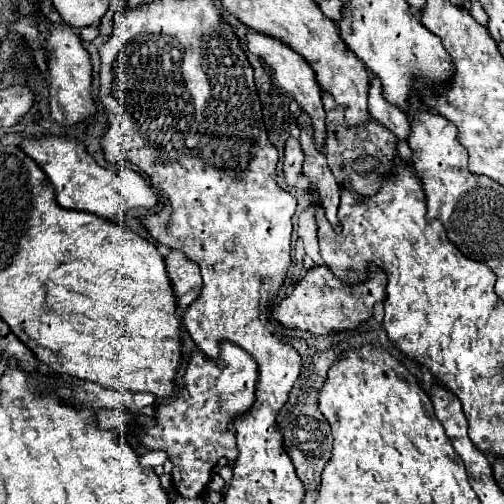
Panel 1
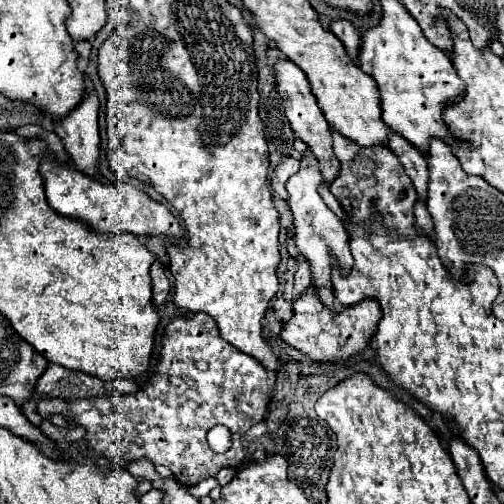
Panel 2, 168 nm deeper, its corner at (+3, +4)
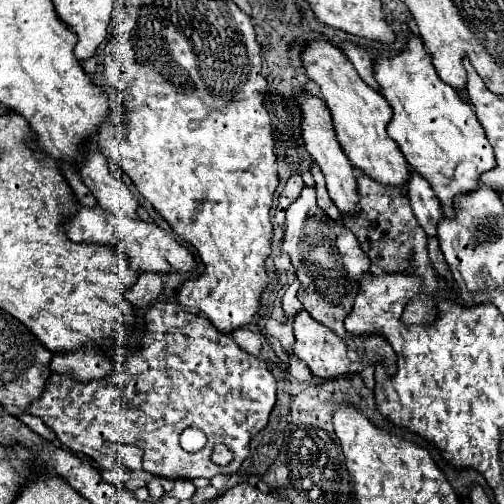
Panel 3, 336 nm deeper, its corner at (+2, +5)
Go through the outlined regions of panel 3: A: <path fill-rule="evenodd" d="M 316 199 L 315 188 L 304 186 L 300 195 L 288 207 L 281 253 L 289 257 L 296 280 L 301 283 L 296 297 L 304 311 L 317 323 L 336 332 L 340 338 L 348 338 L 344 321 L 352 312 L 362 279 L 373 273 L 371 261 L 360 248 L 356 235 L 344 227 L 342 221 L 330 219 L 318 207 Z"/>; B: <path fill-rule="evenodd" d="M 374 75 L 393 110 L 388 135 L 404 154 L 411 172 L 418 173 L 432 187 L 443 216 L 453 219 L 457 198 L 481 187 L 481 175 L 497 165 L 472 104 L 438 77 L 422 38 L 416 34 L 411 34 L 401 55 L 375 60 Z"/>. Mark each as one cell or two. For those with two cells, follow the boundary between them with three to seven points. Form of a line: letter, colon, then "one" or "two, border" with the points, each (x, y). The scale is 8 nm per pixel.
A: one
B: one

